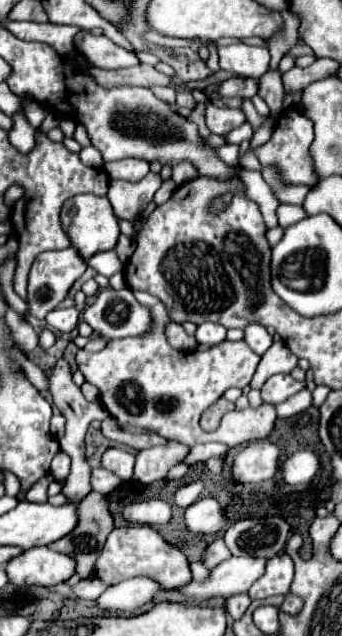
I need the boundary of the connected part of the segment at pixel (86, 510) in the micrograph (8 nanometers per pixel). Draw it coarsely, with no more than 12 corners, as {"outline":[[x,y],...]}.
{"outline":[[107,497],[79,503],[79,525],[51,549],[77,561],[89,577],[115,529]]}

